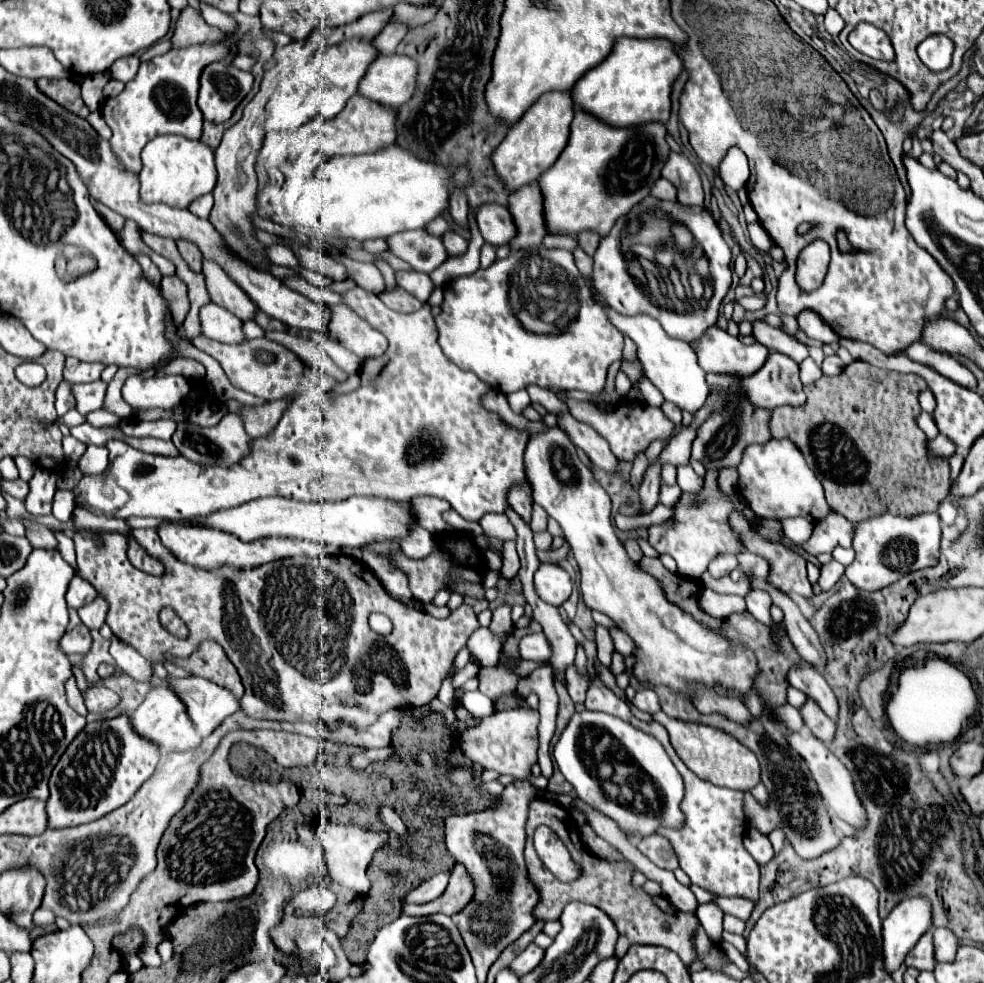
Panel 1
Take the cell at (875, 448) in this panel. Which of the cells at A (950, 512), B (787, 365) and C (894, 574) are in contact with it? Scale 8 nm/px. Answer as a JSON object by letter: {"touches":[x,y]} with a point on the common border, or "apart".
{"A":{"touches":[942,501]},"B":{"touches":[793,405]},"C":{"touches":[895,515]}}

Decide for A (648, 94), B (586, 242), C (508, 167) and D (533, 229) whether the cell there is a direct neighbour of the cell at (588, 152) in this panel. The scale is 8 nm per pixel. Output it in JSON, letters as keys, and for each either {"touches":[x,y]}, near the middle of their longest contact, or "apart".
{"A":{"touches":[615,125]},"B":{"touches":[590,230]},"C":{"touches":[564,148]},"D":{"touches":[544,206]}}

